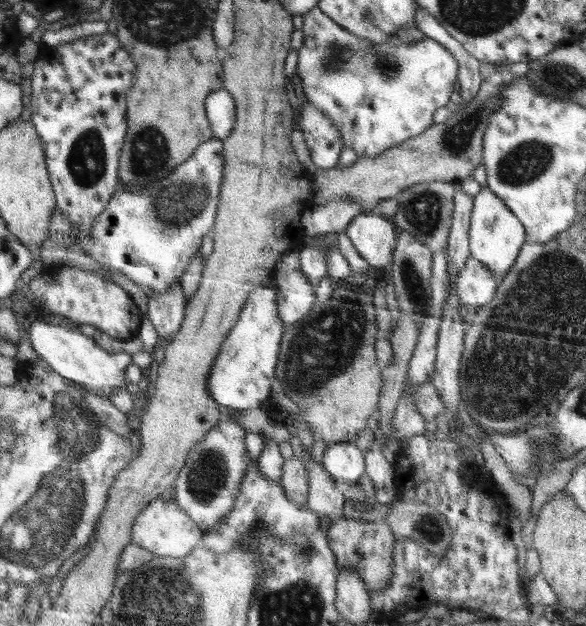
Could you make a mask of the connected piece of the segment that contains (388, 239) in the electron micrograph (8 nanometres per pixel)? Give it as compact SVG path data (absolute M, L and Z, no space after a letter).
M374 212L356 215L345 230L353 247L368 264L387 269L393 259L398 233L392 220Z

